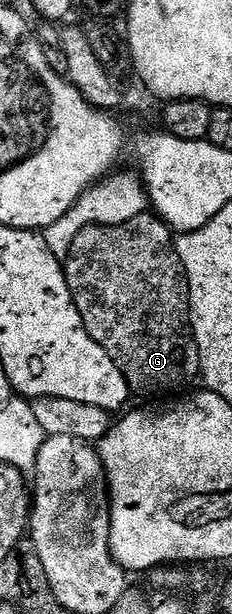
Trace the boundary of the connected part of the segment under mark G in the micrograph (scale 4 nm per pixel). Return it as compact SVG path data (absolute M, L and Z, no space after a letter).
M147 211L136 215L136 219L128 219L128 223L84 227L72 239L64 268L76 311L80 311L88 335L120 367L131 394L166 393L199 376L200 355L190 327L190 284L178 254L175 234L161 217Z

